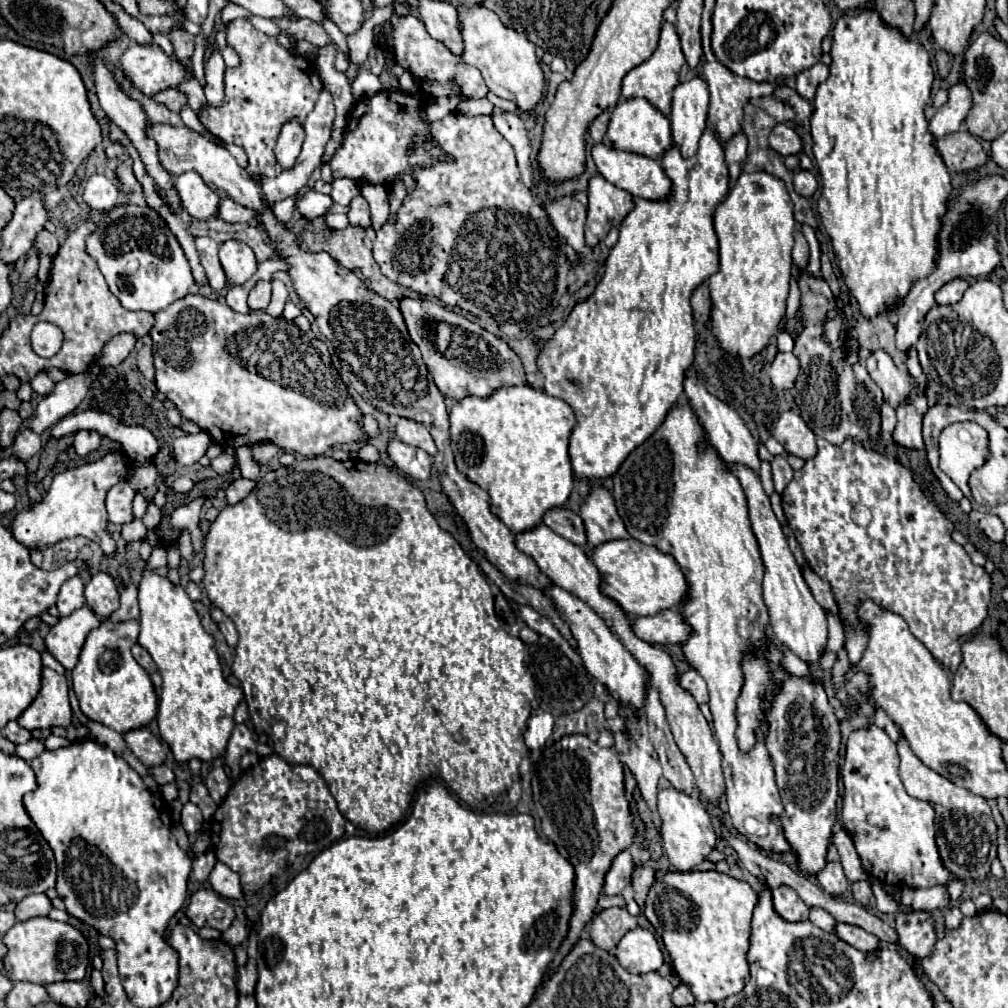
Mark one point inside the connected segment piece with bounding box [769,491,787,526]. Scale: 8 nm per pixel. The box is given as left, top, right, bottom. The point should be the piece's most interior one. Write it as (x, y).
(775, 499)

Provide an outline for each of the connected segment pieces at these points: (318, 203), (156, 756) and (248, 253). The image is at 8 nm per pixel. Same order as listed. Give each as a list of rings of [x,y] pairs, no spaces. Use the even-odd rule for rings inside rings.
[[[308,190],[306,194],[302,194],[298,198],[296,208],[300,210],[302,216],[322,216],[328,212],[328,208],[332,206],[332,198],[326,194],[318,194],[316,190]]]
[[[136,728],[132,732],[126,732],[124,742],[128,744],[130,752],[148,768],[162,764],[166,758],[162,742],[148,728]]]
[[[228,240],[220,246],[220,262],[232,284],[244,284],[258,268],[254,250],[240,240]]]

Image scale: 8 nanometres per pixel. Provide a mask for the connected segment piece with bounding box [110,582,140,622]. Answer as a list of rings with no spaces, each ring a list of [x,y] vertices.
[[[130,582],[126,584],[126,588],[120,592],[120,608],[110,616],[112,622],[120,622],[120,620],[132,620],[138,618],[138,584]]]

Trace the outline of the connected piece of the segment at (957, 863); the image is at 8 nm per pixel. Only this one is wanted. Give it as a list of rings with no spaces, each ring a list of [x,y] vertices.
[[[900,734],[898,738],[898,756],[900,756],[900,778],[910,796],[918,800],[926,800],[936,810],[936,844],[940,848],[940,856],[944,866],[952,872],[952,878],[960,878],[964,882],[982,880],[990,872],[990,862],[998,854],[998,836],[996,822],[992,816],[992,808],[986,798],[960,788],[922,764],[922,760],[910,750],[906,738]]]

